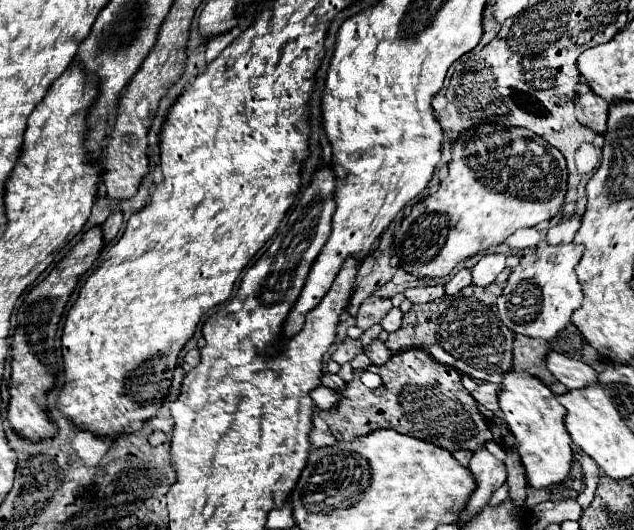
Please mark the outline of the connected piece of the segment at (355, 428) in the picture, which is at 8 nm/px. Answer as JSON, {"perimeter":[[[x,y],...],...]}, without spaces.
{"perimeter":[[[409,348],[397,352],[387,364],[369,366],[367,370],[381,376],[383,384],[379,388],[365,388],[359,380],[363,370],[353,370],[353,380],[339,392],[341,400],[337,408],[319,412],[335,440],[349,442],[355,436],[371,434],[377,428],[391,428],[455,452],[459,448],[477,450],[491,438],[487,420],[479,414],[473,396],[461,384],[461,374],[451,366],[439,364],[425,350]]]}

